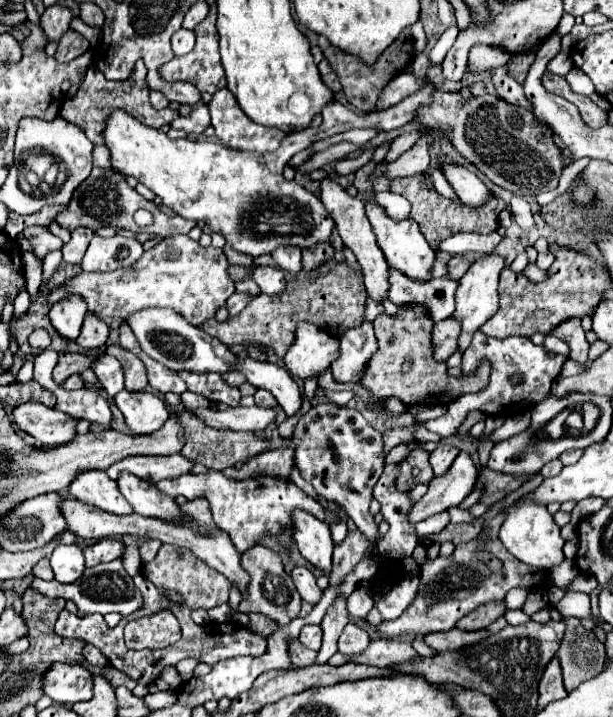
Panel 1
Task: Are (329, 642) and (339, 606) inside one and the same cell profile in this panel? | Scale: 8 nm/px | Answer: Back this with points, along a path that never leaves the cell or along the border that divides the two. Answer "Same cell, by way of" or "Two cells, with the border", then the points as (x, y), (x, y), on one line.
Same cell, by way of (337, 625)

